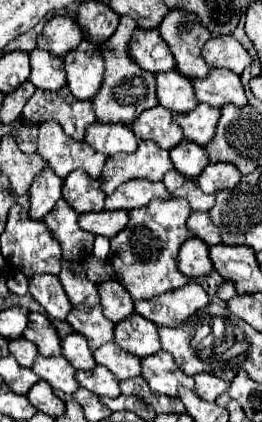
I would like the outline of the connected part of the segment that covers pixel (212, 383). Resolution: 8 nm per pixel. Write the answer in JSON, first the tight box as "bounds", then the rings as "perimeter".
{"bounds":[193,372,229,402],"perimeter":[[[207,372],[195,374],[193,378],[195,378],[195,394],[199,394],[199,398],[207,402],[215,402],[217,396],[221,396],[229,388],[229,382],[215,378],[213,374],[207,374]]]}

